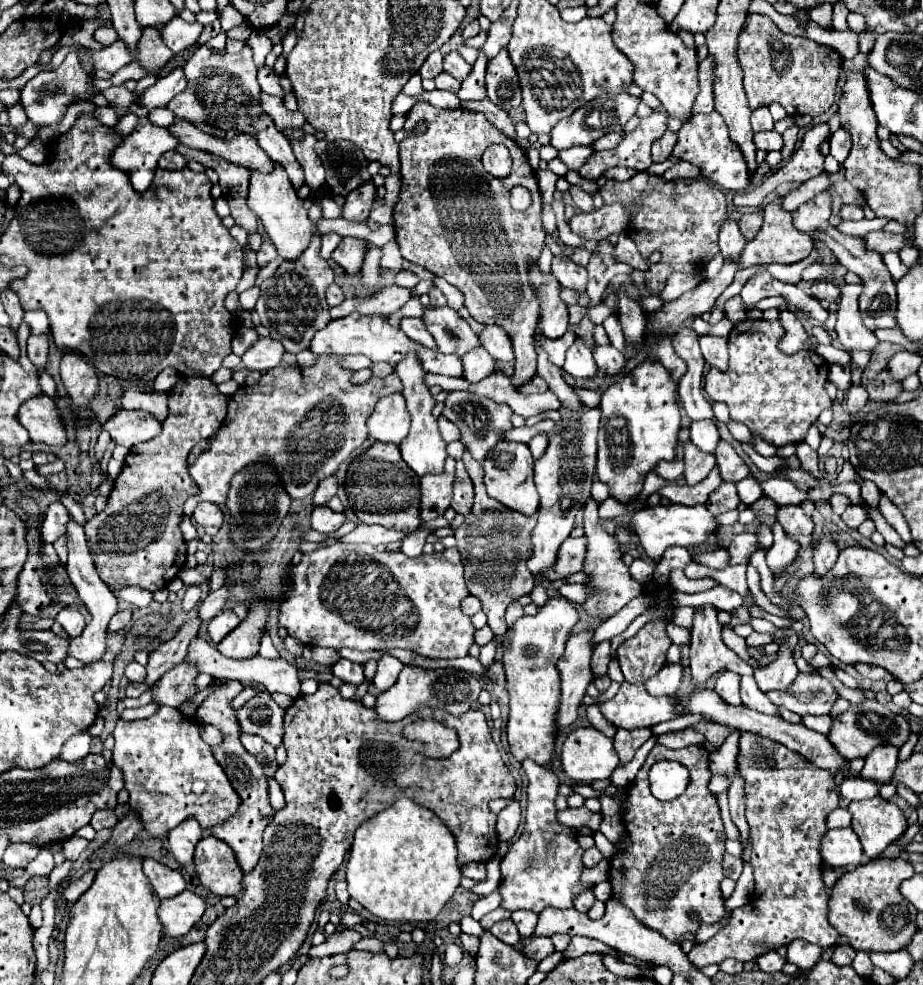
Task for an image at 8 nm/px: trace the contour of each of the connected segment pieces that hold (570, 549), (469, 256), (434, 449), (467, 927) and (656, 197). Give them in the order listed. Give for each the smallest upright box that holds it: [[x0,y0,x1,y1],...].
[[546,537,588,581],[394,101,544,387],[396,353,446,475],[460,916,483,937],[600,171,728,295]]

